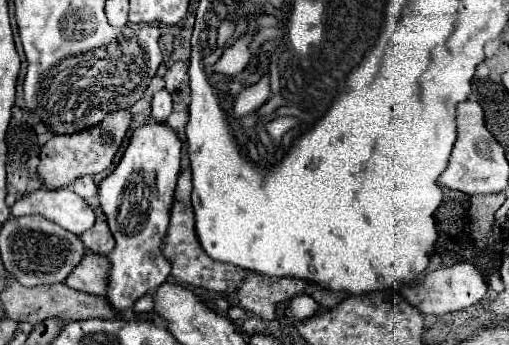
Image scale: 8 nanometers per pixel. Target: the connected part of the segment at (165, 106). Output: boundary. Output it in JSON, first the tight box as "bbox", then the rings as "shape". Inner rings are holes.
{"bbox":[153,89,173,123],"shape":[[[165,89],[157,91],[153,95],[153,119],[159,123],[167,123],[167,117],[171,111],[173,111],[173,107],[171,107],[169,91],[165,91]]]}

